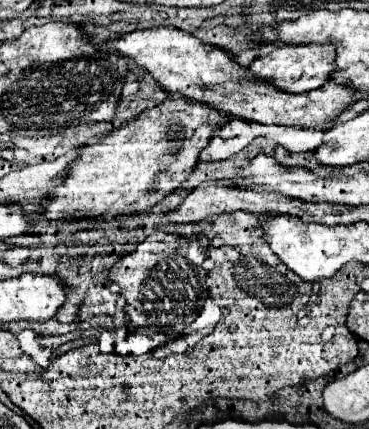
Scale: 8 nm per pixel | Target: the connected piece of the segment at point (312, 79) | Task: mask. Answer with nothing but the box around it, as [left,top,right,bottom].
[248,43,336,93]

